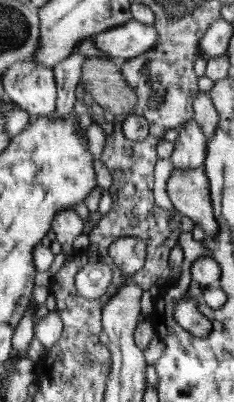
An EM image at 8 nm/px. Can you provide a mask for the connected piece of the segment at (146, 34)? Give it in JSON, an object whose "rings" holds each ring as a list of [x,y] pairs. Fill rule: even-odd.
{"rings":[[[134,19],[118,28],[98,33],[94,44],[106,52],[110,60],[123,62],[144,54],[155,45],[157,38],[156,26],[146,26]]]}

